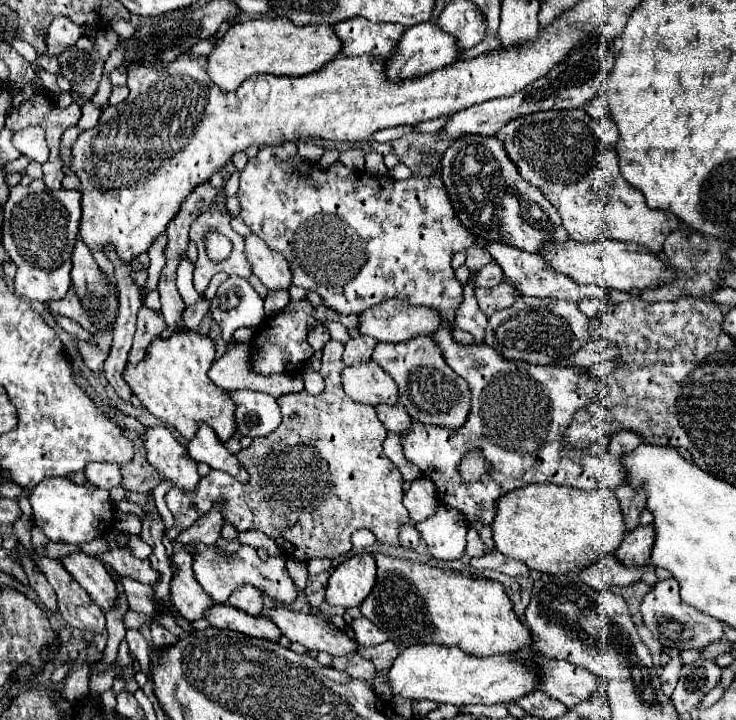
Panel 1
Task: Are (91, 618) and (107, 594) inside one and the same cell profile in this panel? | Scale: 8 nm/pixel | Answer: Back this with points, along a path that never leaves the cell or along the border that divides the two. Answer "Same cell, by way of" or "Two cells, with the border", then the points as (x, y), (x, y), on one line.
Two cells, with the border (62, 564), (74, 577), (74, 580), (77, 580), (78, 584), (86, 590), (94, 604), (97, 604), (100, 610), (105, 613)

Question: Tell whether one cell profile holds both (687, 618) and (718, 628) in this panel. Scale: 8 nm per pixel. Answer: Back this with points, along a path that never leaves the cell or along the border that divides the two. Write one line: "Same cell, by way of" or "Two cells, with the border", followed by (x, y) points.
Same cell, by way of (703, 620)

